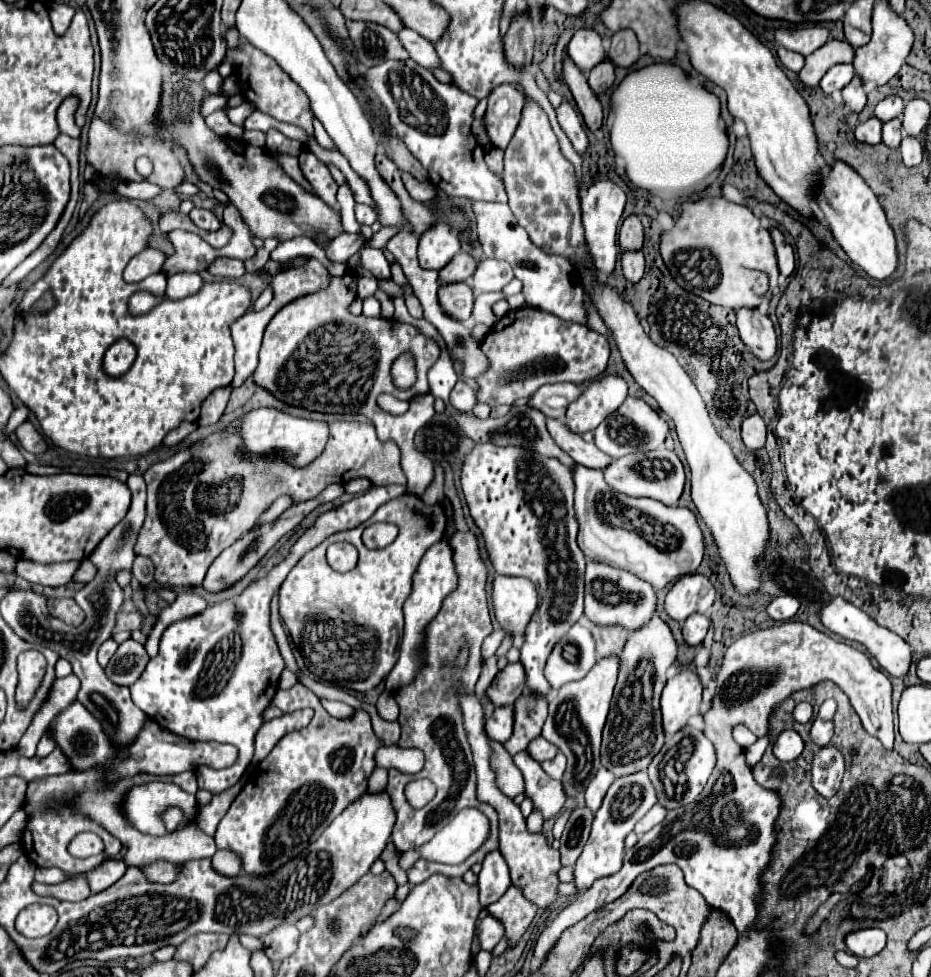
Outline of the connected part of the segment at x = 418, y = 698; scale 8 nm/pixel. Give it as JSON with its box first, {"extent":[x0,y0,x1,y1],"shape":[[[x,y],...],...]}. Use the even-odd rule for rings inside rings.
{"extent":[388,531,498,885],"shape":[[[454,531],[444,537],[452,549],[452,559],[458,573],[458,589],[454,589],[454,593],[450,593],[446,601],[442,601],[442,609],[438,611],[434,621],[430,621],[430,625],[424,629],[424,643],[422,643],[422,653],[420,653],[422,665],[414,681],[394,693],[396,703],[400,705],[398,723],[402,725],[402,737],[398,741],[398,747],[406,747],[406,749],[416,747],[424,753],[426,761],[424,761],[422,771],[416,775],[406,775],[398,769],[388,769],[388,793],[392,797],[392,805],[398,815],[398,821],[392,831],[392,843],[398,853],[420,847],[426,841],[430,841],[456,815],[456,811],[464,807],[476,807],[478,811],[482,811],[488,817],[492,829],[485,843],[463,863],[442,865],[442,863],[418,859],[408,871],[408,879],[412,885],[426,881],[434,873],[444,873],[448,877],[462,877],[466,869],[470,869],[476,863],[481,864],[488,852],[498,849],[498,817],[490,805],[480,803],[476,799],[476,771],[474,771],[472,751],[466,739],[466,731],[462,727],[458,699],[454,697],[456,695],[454,685],[458,683],[458,677],[460,677],[460,683],[468,691],[474,689],[480,675],[480,665],[482,665],[480,645],[482,645],[482,639],[492,633],[490,611],[486,603],[486,567],[484,567],[484,561],[480,559],[474,533]],[[464,643],[470,645],[470,661],[464,671],[458,671],[458,669],[452,669],[450,663],[456,659]],[[424,777],[430,779],[438,787],[438,793],[428,805],[424,805],[422,809],[414,809],[404,797],[404,787],[414,779],[424,779]]]}

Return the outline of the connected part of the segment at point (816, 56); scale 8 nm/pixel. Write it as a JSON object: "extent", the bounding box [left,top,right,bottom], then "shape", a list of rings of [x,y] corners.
{"extent":[798,41,854,87],"shape":[[[828,41],[822,49],[814,51],[806,57],[806,65],[798,73],[800,81],[808,87],[816,87],[826,71],[838,63],[852,63],[854,61],[854,47],[848,41]]]}

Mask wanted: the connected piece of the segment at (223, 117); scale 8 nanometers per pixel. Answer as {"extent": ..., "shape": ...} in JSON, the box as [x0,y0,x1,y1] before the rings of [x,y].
{"extent":[206,109,244,139],"shape":[[[218,109],[218,111],[210,113],[210,115],[206,117],[206,125],[208,125],[214,133],[218,133],[220,137],[228,137],[228,139],[240,139],[242,133],[244,133],[242,127],[236,127],[234,123],[230,123],[230,119],[228,119],[228,115],[226,115],[224,109]]]}

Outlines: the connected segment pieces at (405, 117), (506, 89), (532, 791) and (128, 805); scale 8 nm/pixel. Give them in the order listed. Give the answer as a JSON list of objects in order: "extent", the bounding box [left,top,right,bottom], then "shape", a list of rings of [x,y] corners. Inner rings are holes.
[{"extent":[364,59,506,203],"shape":[[[412,59],[406,61],[384,61],[382,65],[376,65],[364,73],[364,85],[374,91],[374,95],[382,101],[390,115],[392,131],[404,141],[404,145],[410,149],[410,153],[422,163],[422,167],[430,173],[432,183],[446,191],[450,197],[466,197],[466,199],[478,199],[478,201],[498,201],[506,203],[506,191],[502,185],[502,179],[498,179],[484,161],[484,149],[474,139],[470,125],[474,119],[474,109],[478,105],[476,97],[470,97],[456,85],[444,85],[440,83],[430,69],[424,69],[416,65]]]},{"extent":[486,85,526,149],"shape":[[[498,85],[492,89],[486,109],[486,129],[494,147],[506,149],[518,127],[524,105],[526,95],[514,85]]]},{"extent":[514,751,566,819],"shape":[[[520,751],[514,755],[514,763],[516,767],[522,771],[524,781],[526,781],[526,795],[532,797],[534,807],[542,811],[544,819],[556,817],[564,803],[566,803],[566,795],[564,795],[564,785],[558,779],[552,779],[538,761],[534,761],[526,751]]]},{"extent":[124,781,196,835],"shape":[[[152,781],[140,787],[134,787],[124,799],[124,813],[128,821],[146,835],[166,835],[166,827],[162,821],[162,813],[168,807],[180,807],[186,813],[186,823],[194,821],[196,815],[196,797],[184,793],[174,783]]]}]

